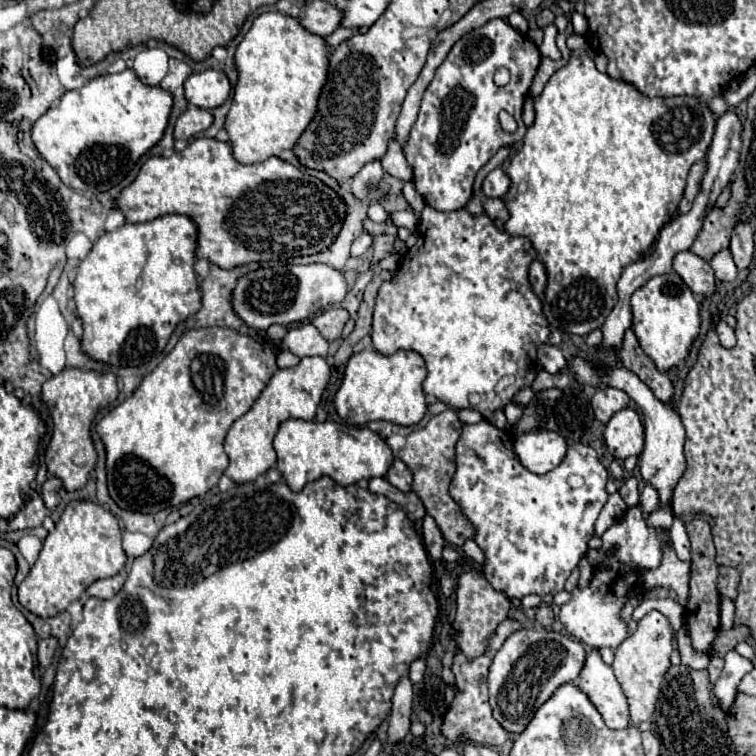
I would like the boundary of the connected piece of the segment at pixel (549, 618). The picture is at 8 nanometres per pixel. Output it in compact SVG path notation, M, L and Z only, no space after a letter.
M540 604L538 610L536 610L536 624L538 626L544 626L544 628L550 628L554 622L554 612L550 606L546 604Z

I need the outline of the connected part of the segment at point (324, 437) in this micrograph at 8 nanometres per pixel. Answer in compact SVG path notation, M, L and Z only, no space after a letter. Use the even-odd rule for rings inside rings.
M286 420L278 428L274 448L278 454L278 470L294 492L302 490L308 482L314 482L324 474L336 480L340 486L386 476L386 470L390 470L390 462L394 462L394 454L386 440L372 432L368 426L346 426L330 420Z

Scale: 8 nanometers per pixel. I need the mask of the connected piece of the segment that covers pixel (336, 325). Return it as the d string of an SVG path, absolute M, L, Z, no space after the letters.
M332 306L328 310L324 310L320 316L312 318L312 324L318 328L318 332L328 340L334 342L336 338L340 338L344 324L348 322L348 312L340 306Z

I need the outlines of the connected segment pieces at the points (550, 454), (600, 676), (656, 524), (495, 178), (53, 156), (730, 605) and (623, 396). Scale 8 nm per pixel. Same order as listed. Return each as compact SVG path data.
M534 430L516 438L514 454L526 470L534 474L546 474L562 462L566 454L566 442L560 434Z
M598 650L588 652L586 666L582 668L578 686L582 686L582 692L586 692L588 698L594 702L608 728L616 730L630 728L628 698L618 686L612 668L602 662Z
M660 506L658 510L654 510L654 514L648 516L648 528L660 530L660 532L666 532L666 534L670 532L672 522L674 522L674 514L668 506Z
M502 166L494 168L494 170L484 178L484 184L482 184L484 196L488 196L488 198L504 198L508 190L510 190L510 178L508 178L508 174L504 172Z
M132 68L106 78L92 78L80 90L66 92L56 106L42 114L32 126L32 140L46 162L58 172L66 186L82 194L98 194L118 186L136 162L154 148L168 126L172 112L172 94L160 86L144 84Z
M722 598L722 602L720 602L720 624L722 624L722 630L730 630L732 622L734 622L734 602L728 600L728 598Z
M600 386L596 390L596 394L592 396L592 406L594 406L594 414L600 422L608 422L616 412L624 410L628 406L630 398L626 392L612 388L612 386Z

